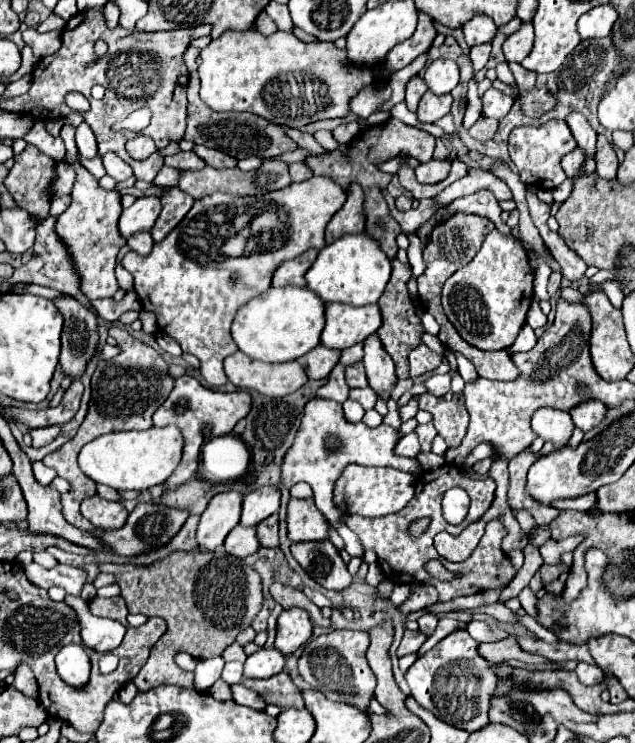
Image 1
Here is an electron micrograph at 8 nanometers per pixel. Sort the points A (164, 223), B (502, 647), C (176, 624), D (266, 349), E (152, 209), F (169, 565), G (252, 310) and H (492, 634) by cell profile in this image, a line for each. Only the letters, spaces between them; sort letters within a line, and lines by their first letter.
A
B
C F
D G
E
H

